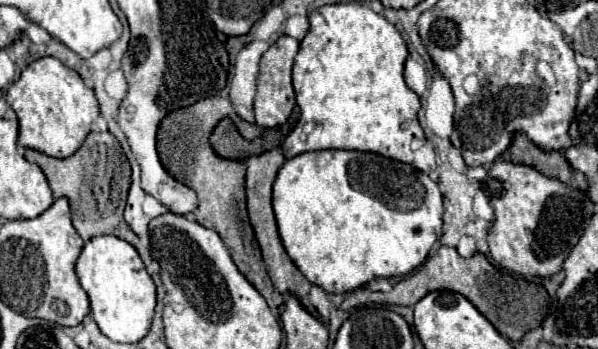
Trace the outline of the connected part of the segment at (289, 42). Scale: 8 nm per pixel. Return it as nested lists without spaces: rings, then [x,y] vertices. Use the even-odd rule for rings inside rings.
[[[281,36],[277,42],[269,46],[269,50],[261,56],[259,76],[257,76],[257,96],[255,96],[255,122],[265,128],[275,128],[287,122],[295,108],[295,92],[291,84],[291,68],[299,50],[299,40],[291,36]]]

